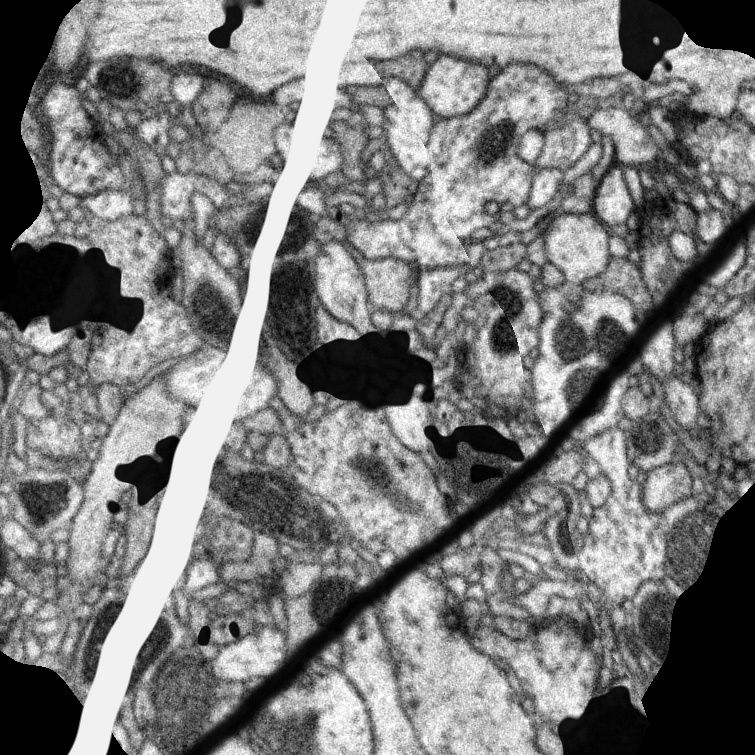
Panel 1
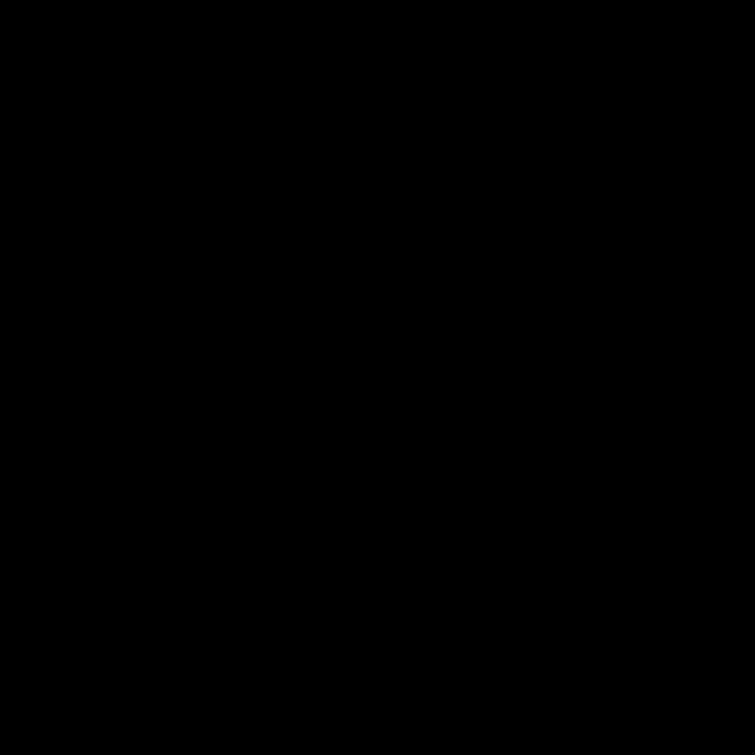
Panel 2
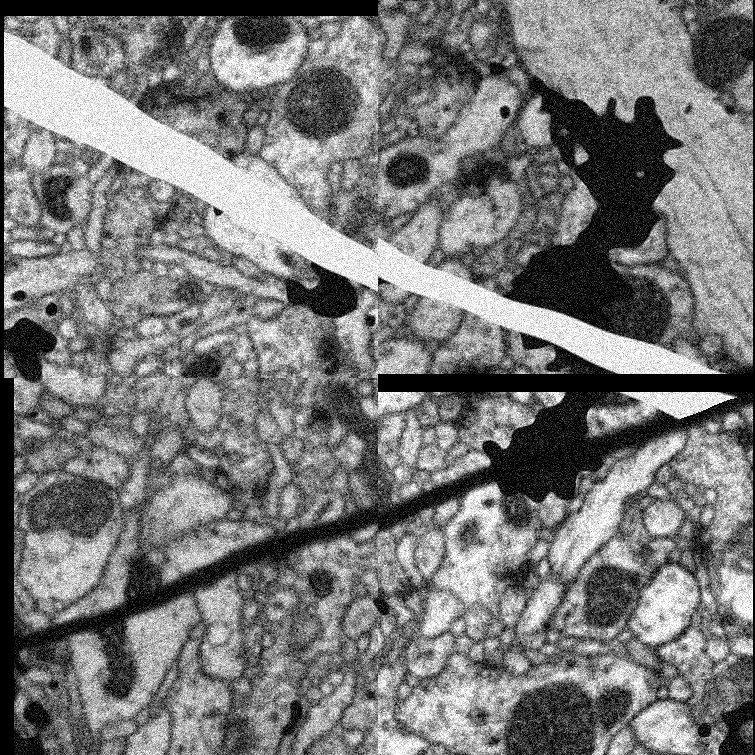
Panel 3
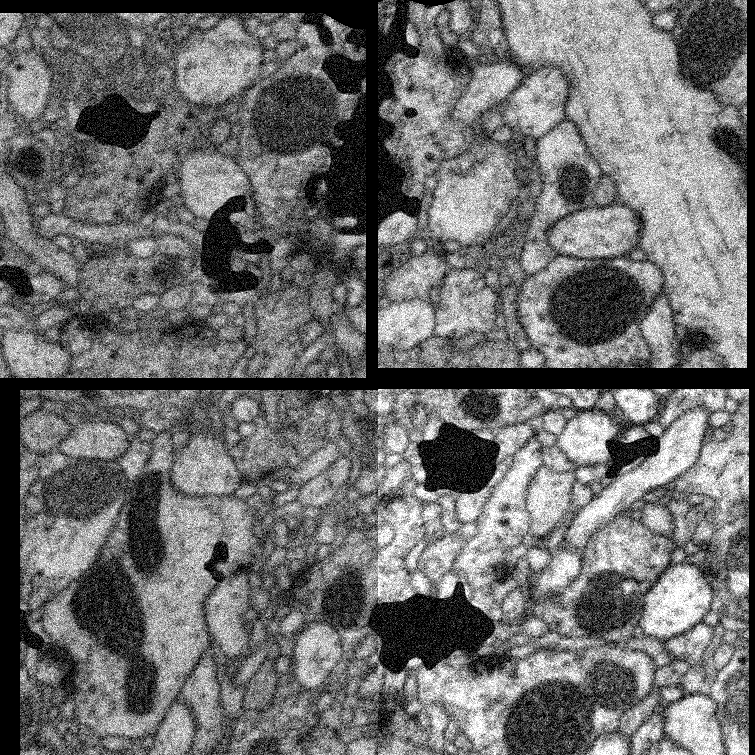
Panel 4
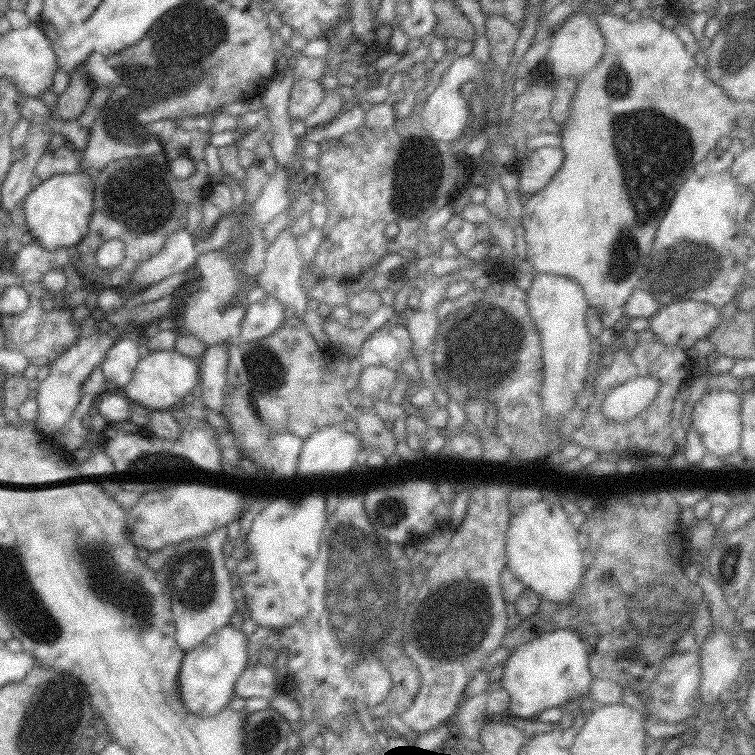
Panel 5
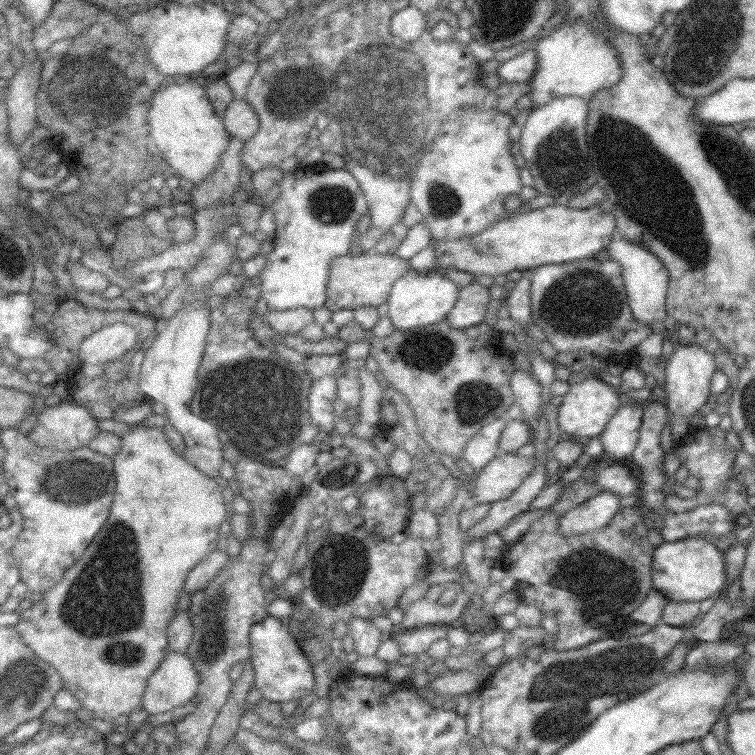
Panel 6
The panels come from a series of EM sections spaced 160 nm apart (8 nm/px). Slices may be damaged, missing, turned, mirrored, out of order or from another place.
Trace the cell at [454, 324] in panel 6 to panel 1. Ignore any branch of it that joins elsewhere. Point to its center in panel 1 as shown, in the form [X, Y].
[433, 285]

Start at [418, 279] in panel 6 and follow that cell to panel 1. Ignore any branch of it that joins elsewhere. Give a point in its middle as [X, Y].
[409, 417]

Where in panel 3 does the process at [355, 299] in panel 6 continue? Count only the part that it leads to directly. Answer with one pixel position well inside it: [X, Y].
[438, 315]

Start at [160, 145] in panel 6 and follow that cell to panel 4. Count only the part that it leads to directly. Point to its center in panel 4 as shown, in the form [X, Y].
[215, 188]

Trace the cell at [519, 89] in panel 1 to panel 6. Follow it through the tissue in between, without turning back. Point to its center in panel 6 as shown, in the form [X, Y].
[578, 304]

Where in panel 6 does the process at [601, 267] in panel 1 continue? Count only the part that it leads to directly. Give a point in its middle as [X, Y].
[587, 407]

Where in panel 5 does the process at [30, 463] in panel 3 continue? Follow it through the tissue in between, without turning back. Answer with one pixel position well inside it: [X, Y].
[735, 337]

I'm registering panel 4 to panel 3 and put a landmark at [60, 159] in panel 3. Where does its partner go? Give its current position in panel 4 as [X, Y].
[52, 131]

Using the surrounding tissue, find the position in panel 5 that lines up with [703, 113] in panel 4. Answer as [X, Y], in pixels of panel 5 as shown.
[59, 648]

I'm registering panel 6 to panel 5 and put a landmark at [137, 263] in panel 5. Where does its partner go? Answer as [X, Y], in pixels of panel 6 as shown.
[604, 525]

